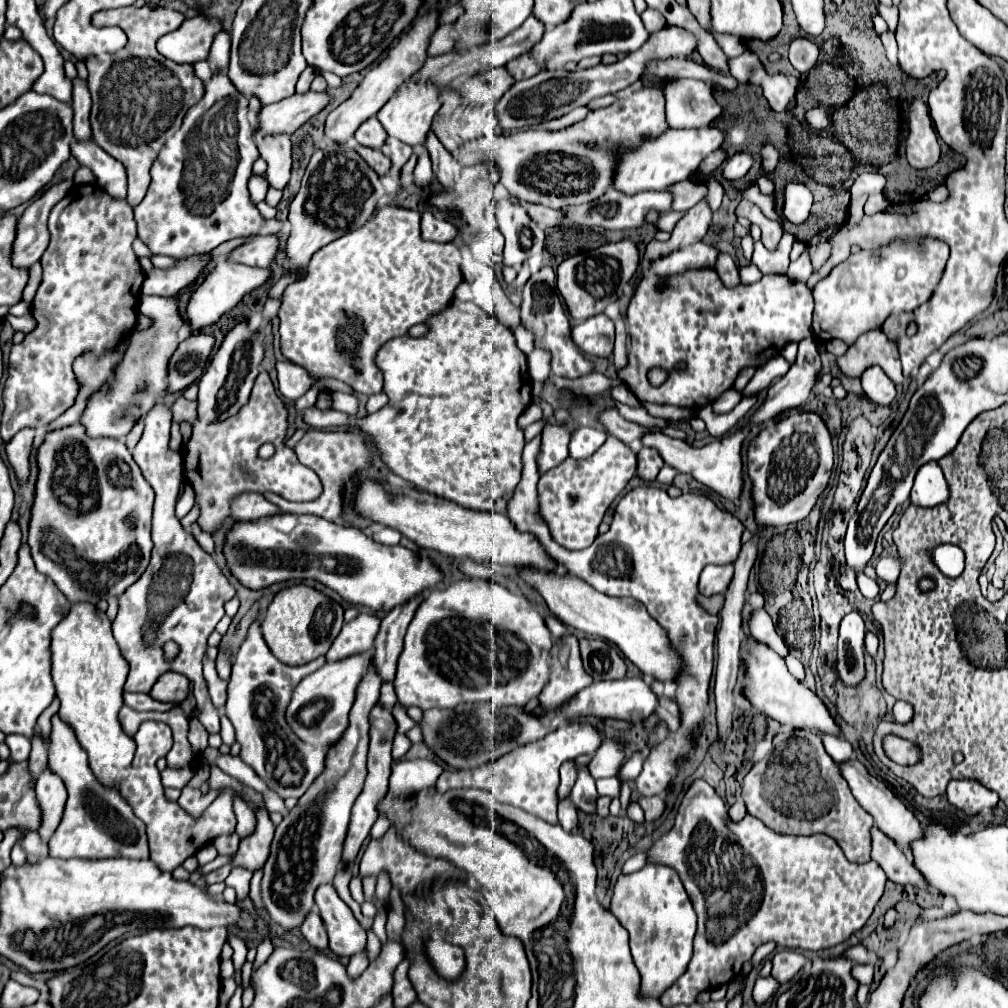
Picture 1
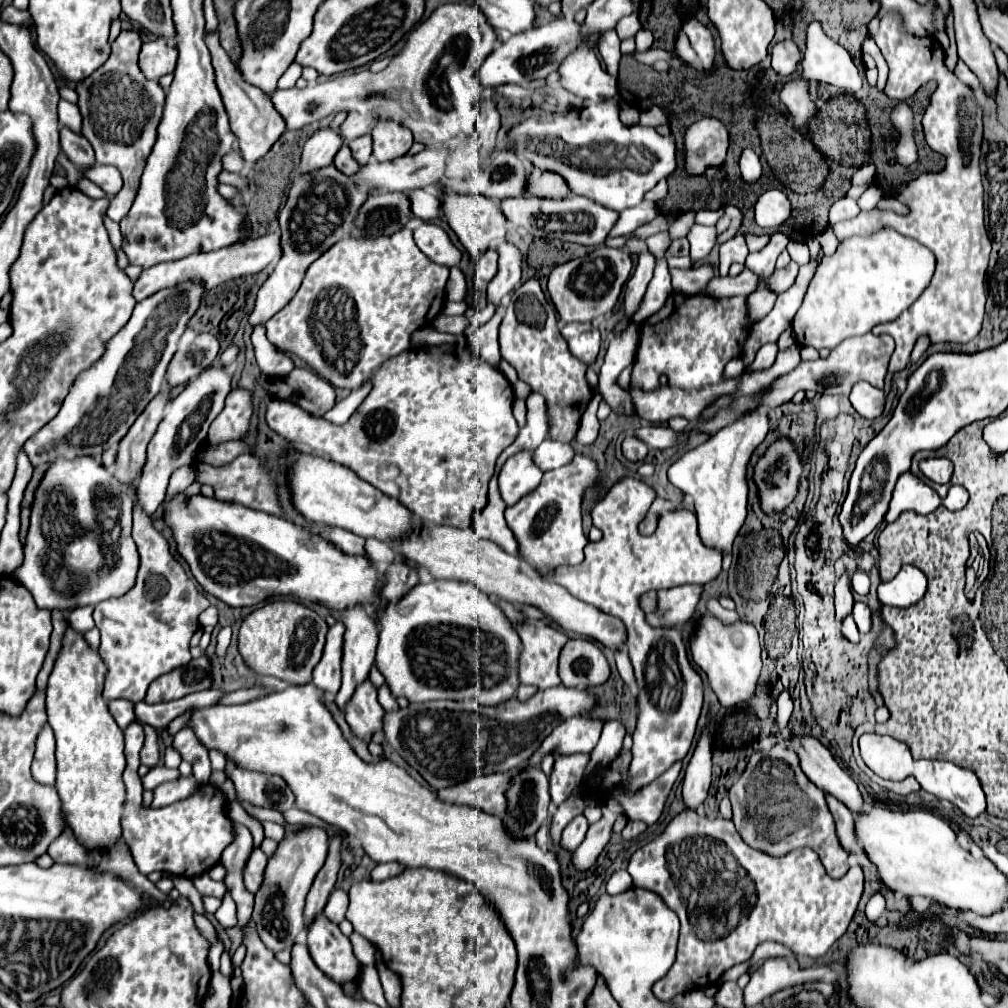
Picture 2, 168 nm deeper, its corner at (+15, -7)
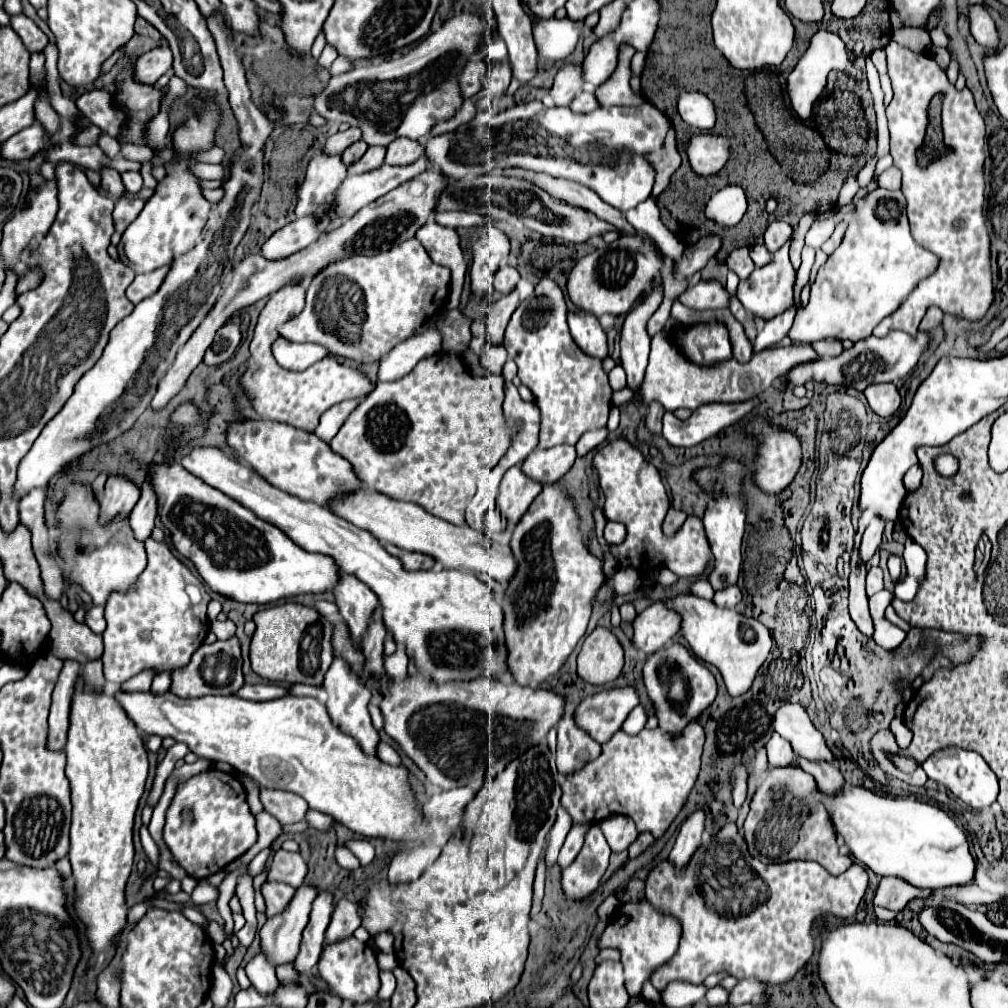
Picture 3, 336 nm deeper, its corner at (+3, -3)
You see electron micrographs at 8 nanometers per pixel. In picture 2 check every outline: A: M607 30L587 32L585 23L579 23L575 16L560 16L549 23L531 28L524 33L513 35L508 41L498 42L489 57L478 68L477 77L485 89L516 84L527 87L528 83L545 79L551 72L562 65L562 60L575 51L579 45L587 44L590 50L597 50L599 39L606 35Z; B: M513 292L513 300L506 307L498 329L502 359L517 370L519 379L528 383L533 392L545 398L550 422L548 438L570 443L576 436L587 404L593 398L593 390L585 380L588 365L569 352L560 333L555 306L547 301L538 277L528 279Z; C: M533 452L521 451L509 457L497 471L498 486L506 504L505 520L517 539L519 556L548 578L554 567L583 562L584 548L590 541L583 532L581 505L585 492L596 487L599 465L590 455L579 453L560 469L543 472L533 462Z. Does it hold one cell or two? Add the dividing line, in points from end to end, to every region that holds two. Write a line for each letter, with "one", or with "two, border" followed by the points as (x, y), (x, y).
A: one
B: one
C: two, border (544, 472), (533, 490), (524, 494), (514, 504), (506, 506)

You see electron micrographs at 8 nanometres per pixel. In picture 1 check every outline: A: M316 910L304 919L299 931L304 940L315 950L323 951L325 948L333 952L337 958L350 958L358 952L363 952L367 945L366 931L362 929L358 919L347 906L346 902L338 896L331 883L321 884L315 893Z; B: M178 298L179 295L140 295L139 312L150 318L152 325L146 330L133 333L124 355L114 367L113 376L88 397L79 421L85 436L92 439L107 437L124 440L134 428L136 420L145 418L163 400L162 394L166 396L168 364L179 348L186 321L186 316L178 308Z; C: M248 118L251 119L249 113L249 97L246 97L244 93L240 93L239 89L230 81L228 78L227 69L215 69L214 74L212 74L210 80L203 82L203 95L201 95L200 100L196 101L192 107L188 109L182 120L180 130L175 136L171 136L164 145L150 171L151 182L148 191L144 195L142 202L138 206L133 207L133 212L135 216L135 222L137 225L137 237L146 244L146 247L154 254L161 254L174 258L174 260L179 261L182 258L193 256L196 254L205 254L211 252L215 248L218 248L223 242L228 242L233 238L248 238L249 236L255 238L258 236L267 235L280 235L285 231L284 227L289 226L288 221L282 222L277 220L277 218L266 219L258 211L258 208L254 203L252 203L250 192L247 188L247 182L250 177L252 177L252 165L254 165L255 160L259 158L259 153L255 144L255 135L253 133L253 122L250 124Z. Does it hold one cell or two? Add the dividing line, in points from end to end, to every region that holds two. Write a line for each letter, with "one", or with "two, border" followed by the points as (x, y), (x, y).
A: two, border (316, 909), (316, 914), (323, 924), (329, 945)
B: one
C: one

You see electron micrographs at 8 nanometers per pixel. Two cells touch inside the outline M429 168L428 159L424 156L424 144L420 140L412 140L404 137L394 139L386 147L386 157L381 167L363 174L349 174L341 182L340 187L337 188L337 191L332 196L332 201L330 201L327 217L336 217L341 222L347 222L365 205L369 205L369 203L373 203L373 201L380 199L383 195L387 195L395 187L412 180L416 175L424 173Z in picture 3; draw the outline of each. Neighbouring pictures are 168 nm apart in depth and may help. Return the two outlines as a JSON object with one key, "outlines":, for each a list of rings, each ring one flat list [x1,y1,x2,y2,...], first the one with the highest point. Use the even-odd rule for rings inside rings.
{"outlines":[[[400,137,386,147,384,162,394,166,405,166,417,161,421,156,424,156,424,144,420,140]],[[421,156,420,159,414,161,411,164,405,166,394,166,388,163,382,163,381,167,369,171,363,174,349,174,349,176,341,182,337,191,332,196,332,201,330,201,330,206,328,207,327,217,336,217,341,220,341,222,347,222,353,215,356,215,361,208,369,203,373,203,377,199,387,195,389,191,395,189,397,186,401,186,406,183,416,175,424,173,425,170,429,170,430,165,428,159,425,156]]]}

